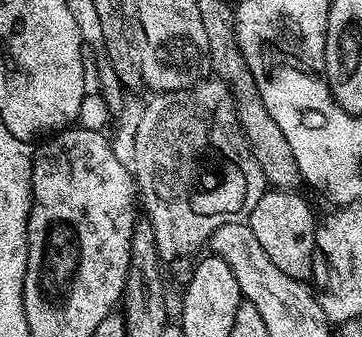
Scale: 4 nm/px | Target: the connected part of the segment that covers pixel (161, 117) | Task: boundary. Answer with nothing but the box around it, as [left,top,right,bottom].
[132,79,268,262]

